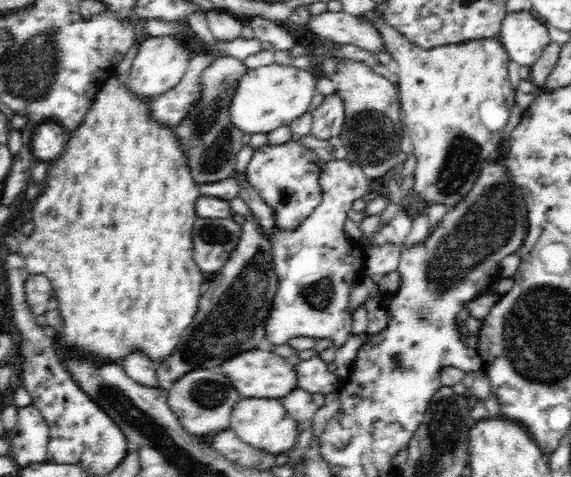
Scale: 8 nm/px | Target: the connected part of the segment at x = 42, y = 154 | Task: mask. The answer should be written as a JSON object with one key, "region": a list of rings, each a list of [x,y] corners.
{"region":[[[42,122],[30,136],[30,148],[35,158],[39,160],[55,160],[64,150],[70,137],[56,122]]]}

